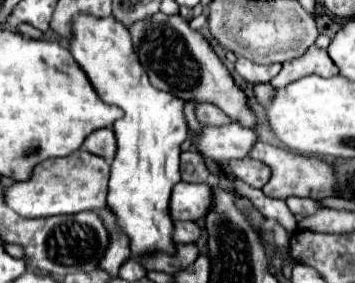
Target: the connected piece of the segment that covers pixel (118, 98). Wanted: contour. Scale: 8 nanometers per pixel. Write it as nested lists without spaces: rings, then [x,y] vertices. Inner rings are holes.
[[[75,16],[73,22],[73,40],[69,46],[73,58],[77,64],[85,70],[89,76],[93,88],[97,94],[109,102],[115,104],[123,110],[123,118],[119,118],[113,124],[113,132],[117,138],[117,154],[111,164],[111,180],[109,180],[109,196],[107,204],[115,208],[115,214],[119,216],[119,226],[123,232],[131,236],[131,252],[133,258],[139,258],[145,252],[153,250],[163,250],[163,252],[173,252],[175,244],[171,244],[171,218],[167,216],[167,204],[171,196],[171,188],[175,182],[181,180],[179,176],[179,146],[181,142],[189,136],[189,126],[185,120],[185,102],[179,100],[177,96],[171,96],[169,92],[157,90],[151,82],[147,72],[143,70],[135,50],[133,50],[133,40],[127,28],[123,24],[115,24],[115,20],[109,18],[95,18],[95,16]]]

